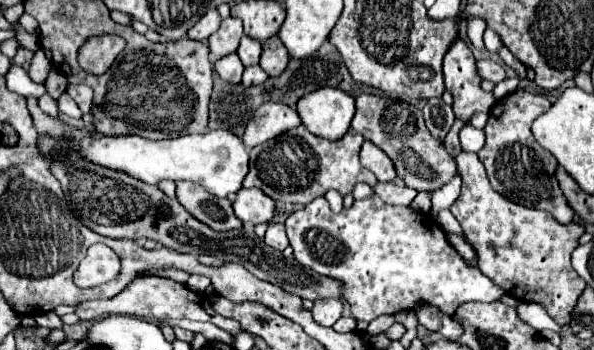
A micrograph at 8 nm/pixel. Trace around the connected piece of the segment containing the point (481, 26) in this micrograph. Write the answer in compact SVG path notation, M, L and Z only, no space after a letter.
M469 18L467 22L469 22L467 34L469 34L471 44L473 44L475 48L479 48L479 50L485 50L485 46L483 46L483 32L485 32L487 24L483 22L483 18Z

